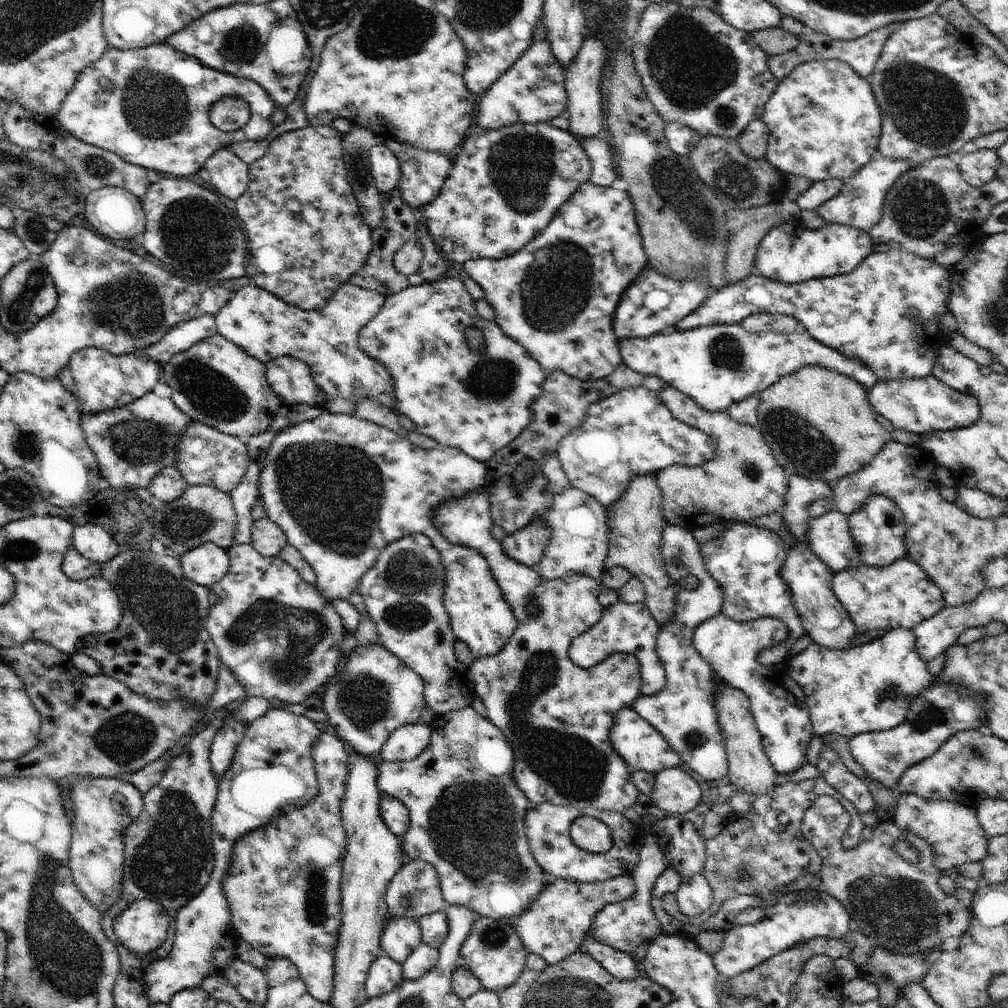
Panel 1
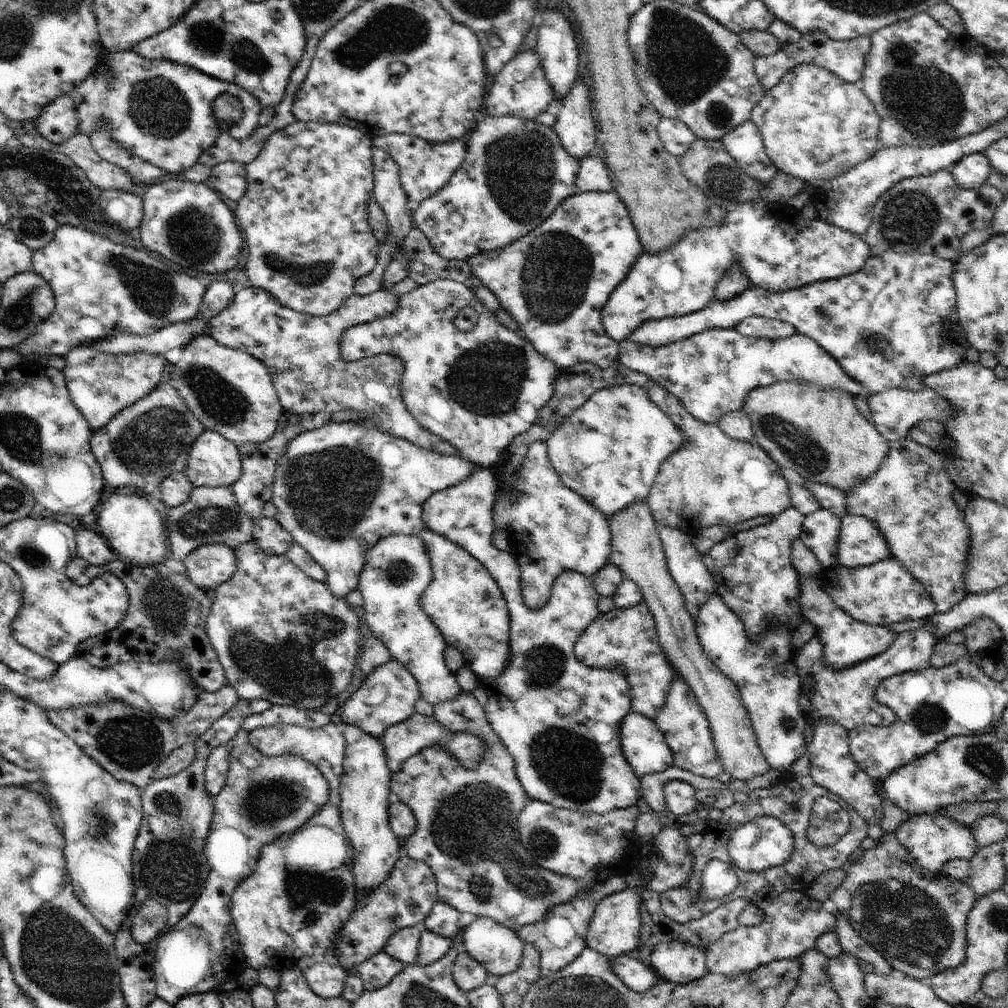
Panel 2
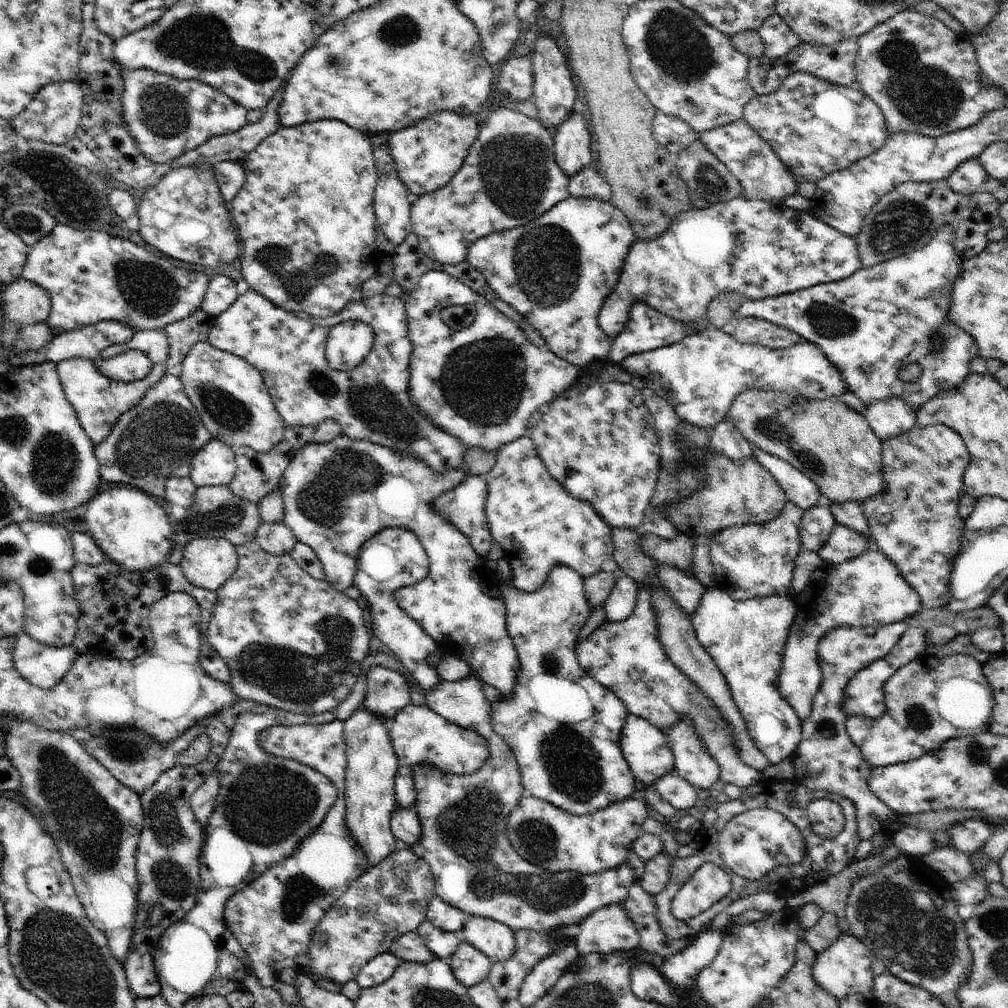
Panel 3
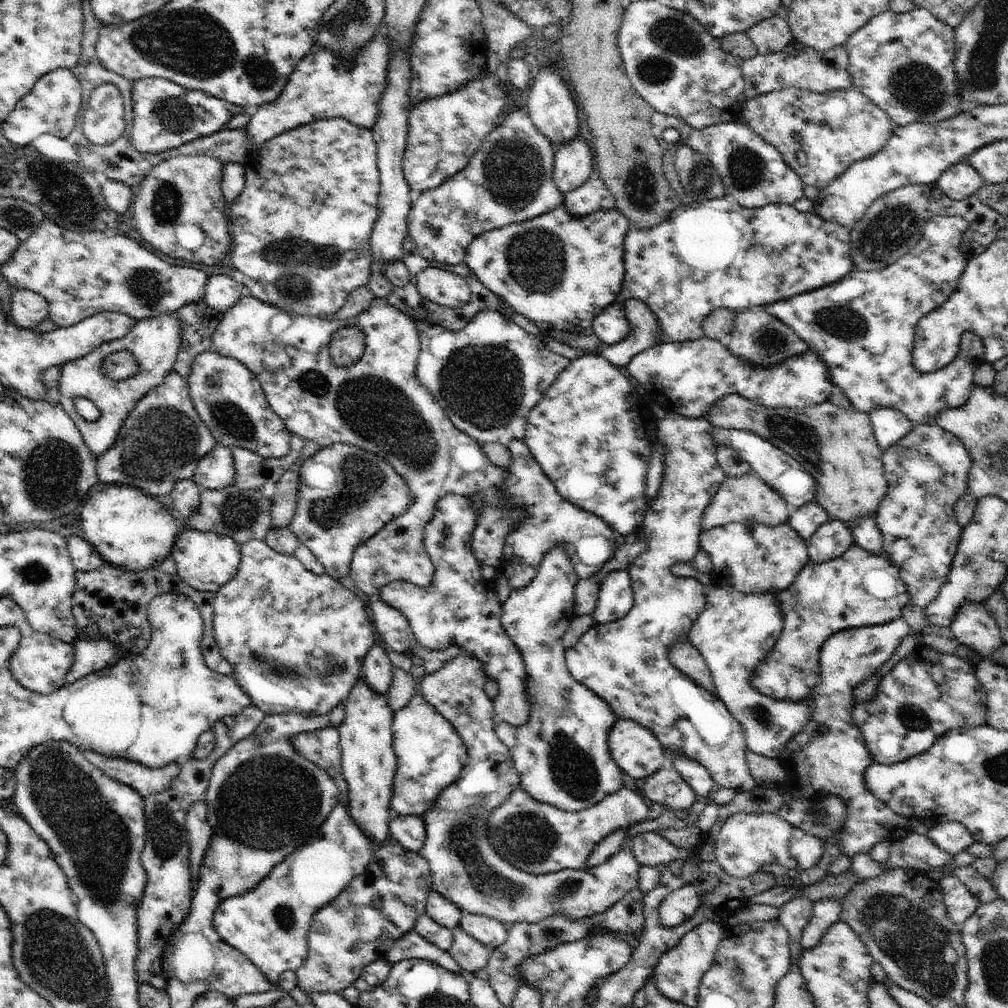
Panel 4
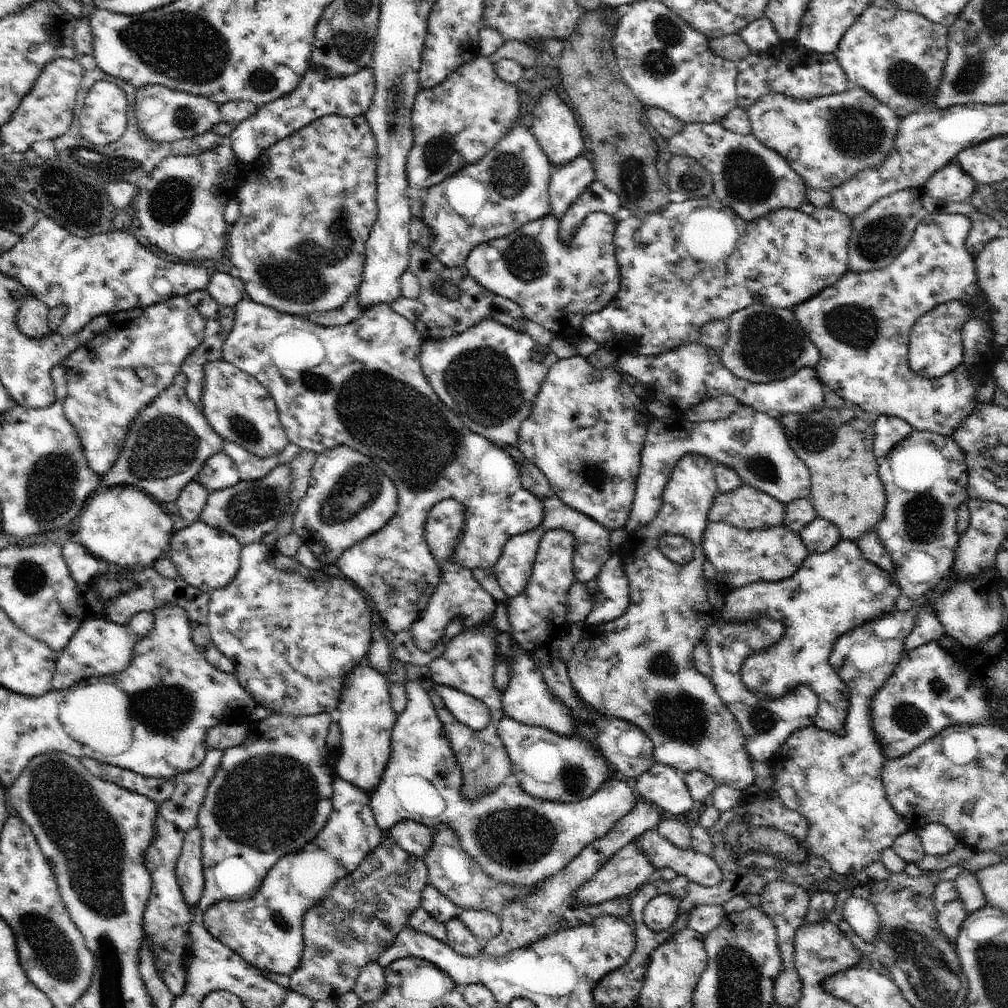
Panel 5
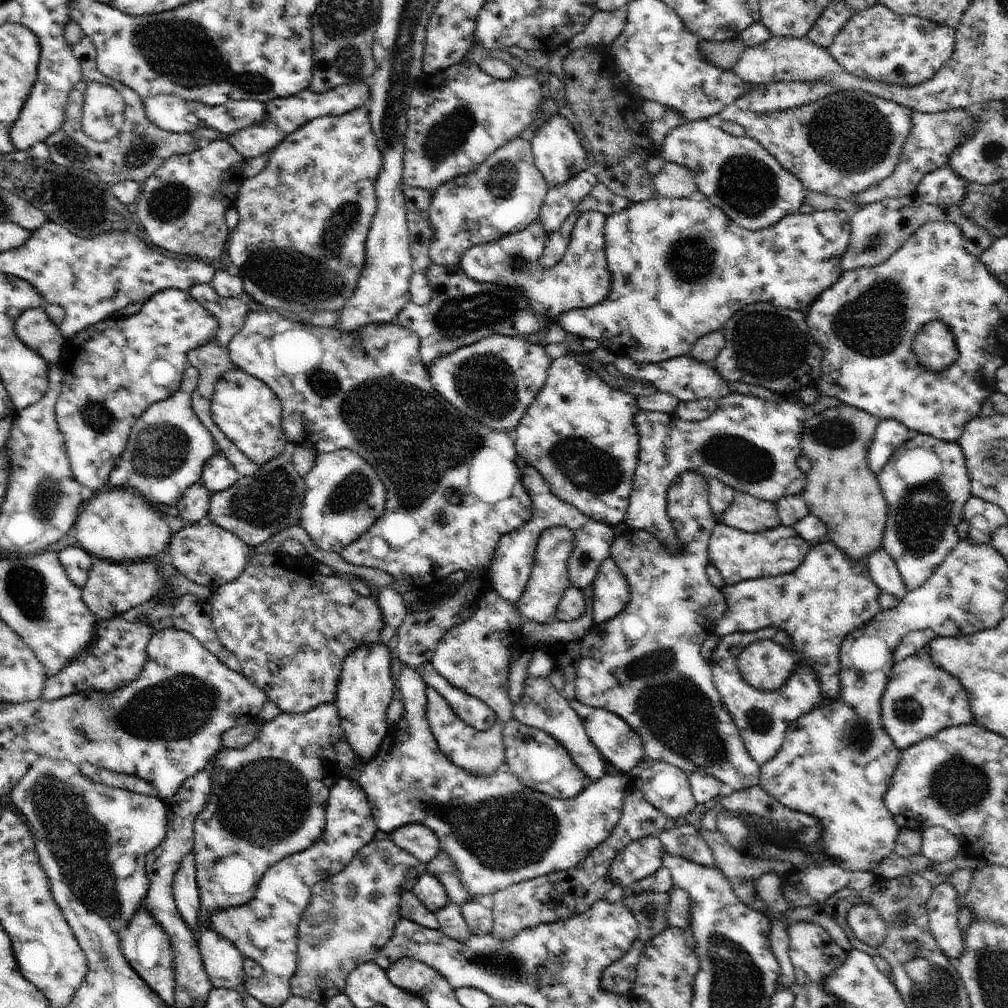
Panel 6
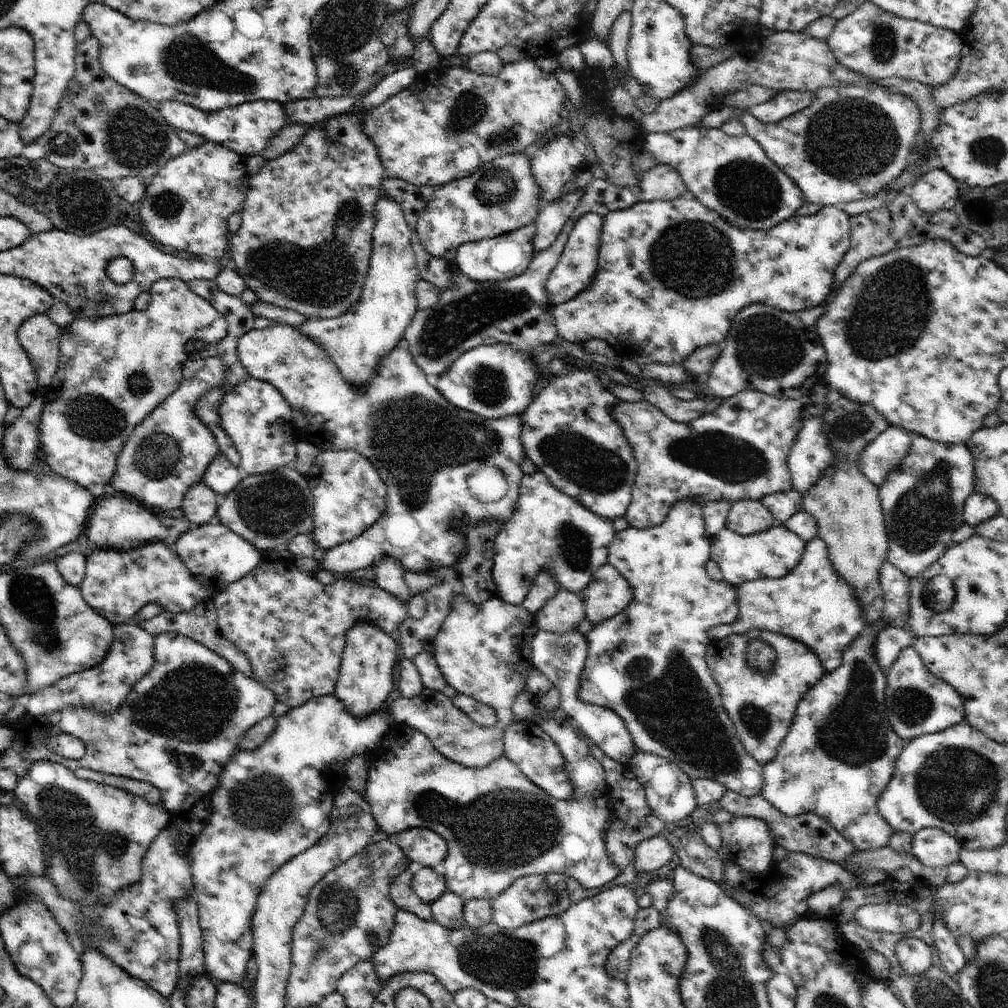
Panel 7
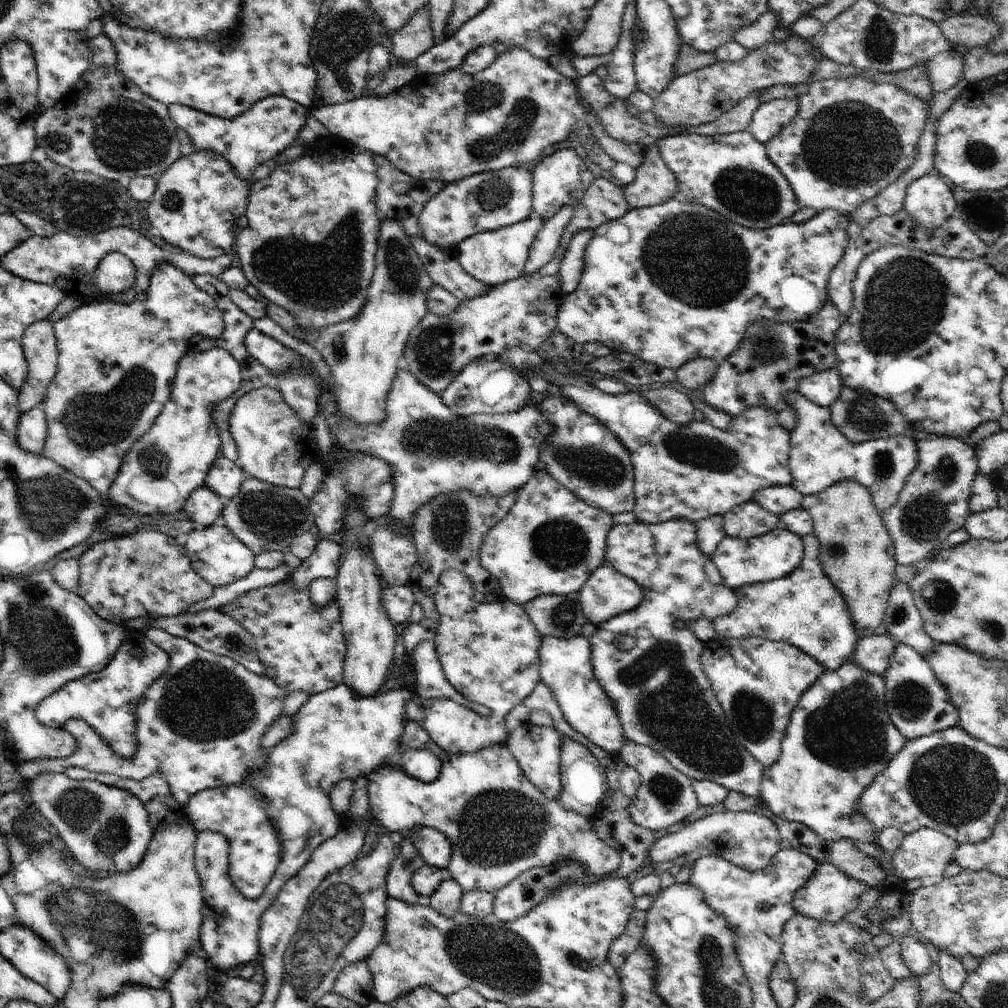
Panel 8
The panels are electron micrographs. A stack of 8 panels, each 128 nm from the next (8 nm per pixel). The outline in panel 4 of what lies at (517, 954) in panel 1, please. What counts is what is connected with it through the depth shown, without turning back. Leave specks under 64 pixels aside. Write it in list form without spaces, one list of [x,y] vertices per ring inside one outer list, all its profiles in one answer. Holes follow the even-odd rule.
[[[464,913],[459,924],[462,930],[494,952],[508,940],[508,927],[499,920],[484,915]]]

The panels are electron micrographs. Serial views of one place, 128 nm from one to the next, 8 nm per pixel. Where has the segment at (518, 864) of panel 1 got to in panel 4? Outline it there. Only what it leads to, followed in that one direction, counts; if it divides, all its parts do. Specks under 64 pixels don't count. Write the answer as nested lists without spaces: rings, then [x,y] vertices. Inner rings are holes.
[[[462,651],[460,656],[452,658],[450,662],[446,662],[440,670],[432,674],[419,675],[424,700],[454,726],[468,746],[468,764],[462,768],[458,780],[450,784],[448,788],[444,788],[434,808],[426,810],[426,814],[422,816],[426,827],[426,840],[419,853],[430,866],[431,890],[459,906],[464,913],[489,916],[505,923],[507,927],[521,922],[538,924],[546,918],[560,916],[560,914],[576,922],[576,920],[592,918],[594,914],[606,912],[618,901],[626,899],[630,890],[638,888],[641,864],[636,860],[630,848],[620,849],[602,864],[587,870],[564,869],[556,873],[536,875],[506,862],[490,843],[488,830],[490,814],[494,808],[502,806],[508,800],[508,796],[520,786],[520,774],[514,767],[510,749],[496,734],[498,719],[495,716],[494,703],[485,691],[488,679],[482,664],[466,651]]]

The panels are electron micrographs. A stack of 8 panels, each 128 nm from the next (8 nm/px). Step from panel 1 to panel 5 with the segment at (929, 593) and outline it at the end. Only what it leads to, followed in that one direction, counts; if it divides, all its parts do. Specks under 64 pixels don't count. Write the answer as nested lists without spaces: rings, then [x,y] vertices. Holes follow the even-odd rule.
[[[842,539],[830,552],[824,554],[808,553],[800,568],[786,580],[780,582],[755,582],[743,586],[740,590],[730,592],[723,597],[720,611],[724,620],[730,622],[750,622],[758,616],[768,616],[784,624],[785,634],[773,645],[765,645],[762,650],[748,656],[740,668],[742,682],[758,699],[775,699],[786,696],[798,686],[810,686],[819,696],[818,714],[814,725],[823,731],[840,731],[845,723],[849,707],[848,687],[840,680],[840,676],[830,666],[828,658],[837,638],[849,630],[854,630],[866,622],[872,622],[890,614],[896,609],[896,600],[902,596],[901,588],[896,583],[893,574],[884,572],[864,558],[858,545],[852,540]]]

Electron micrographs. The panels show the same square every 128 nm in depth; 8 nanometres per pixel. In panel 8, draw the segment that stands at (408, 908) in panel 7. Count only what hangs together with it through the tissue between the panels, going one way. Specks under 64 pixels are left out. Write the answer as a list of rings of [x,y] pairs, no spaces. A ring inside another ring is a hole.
[[[413,828],[402,838],[399,846],[396,846],[396,860],[390,866],[390,872],[386,876],[386,886],[390,898],[402,900],[406,904],[414,906],[428,906],[428,897],[420,896],[412,886],[412,876],[425,862],[420,858],[412,836],[417,828]]]

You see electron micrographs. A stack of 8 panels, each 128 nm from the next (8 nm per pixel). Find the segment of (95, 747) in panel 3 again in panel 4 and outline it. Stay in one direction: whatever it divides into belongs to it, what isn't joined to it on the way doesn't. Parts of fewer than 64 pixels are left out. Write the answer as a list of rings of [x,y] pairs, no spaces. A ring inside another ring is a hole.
[[[86,750],[83,753],[86,760],[98,766],[106,776],[130,786],[141,794],[143,799],[150,794],[160,794],[168,790],[181,769],[181,762],[178,761],[166,764],[164,768],[148,768],[144,764],[138,764],[126,758],[110,758],[92,750]]]

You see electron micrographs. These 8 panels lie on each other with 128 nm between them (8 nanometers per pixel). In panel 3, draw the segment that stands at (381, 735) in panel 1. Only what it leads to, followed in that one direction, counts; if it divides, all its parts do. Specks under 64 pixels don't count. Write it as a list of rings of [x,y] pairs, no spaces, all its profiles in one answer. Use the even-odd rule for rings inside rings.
[[[374,666],[366,676],[367,693],[359,708],[390,722],[411,703],[410,684],[402,673],[389,667]]]

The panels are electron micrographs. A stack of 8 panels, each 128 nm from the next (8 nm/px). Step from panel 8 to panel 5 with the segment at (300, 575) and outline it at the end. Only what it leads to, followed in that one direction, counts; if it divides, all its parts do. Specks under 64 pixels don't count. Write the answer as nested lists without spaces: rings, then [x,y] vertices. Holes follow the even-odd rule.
[[[242,299],[235,307],[236,320],[224,342],[222,358],[257,378],[270,392],[288,440],[318,455],[340,445],[350,446],[372,458],[398,490],[398,510],[394,518],[382,530],[346,550],[336,562],[349,581],[373,598],[373,610],[378,612],[386,632],[400,634],[410,629],[436,592],[442,570],[430,554],[424,539],[424,527],[428,512],[438,502],[454,499],[466,508],[464,534],[460,536],[452,558],[471,571],[494,568],[507,540],[534,530],[542,522],[542,502],[522,486],[519,467],[510,454],[502,450],[503,445],[470,432],[462,419],[432,390],[422,372],[420,360],[425,338],[414,324],[394,312],[390,305],[382,302],[370,306],[356,320],[338,326],[322,326],[306,317],[286,314],[252,299]],[[490,450],[494,450],[494,466],[502,466],[502,476],[496,476],[496,484],[502,480],[502,492],[498,494],[484,492],[479,484],[478,470],[486,466]]]

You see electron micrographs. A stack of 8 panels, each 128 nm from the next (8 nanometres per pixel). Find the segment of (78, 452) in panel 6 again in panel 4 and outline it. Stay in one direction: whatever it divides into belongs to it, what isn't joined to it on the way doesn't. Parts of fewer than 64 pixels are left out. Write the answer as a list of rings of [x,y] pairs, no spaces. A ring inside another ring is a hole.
[[[176,313],[160,314],[160,316],[154,316],[154,318],[145,318],[144,320],[139,320],[138,324],[124,338],[105,342],[102,346],[95,348],[90,354],[78,358],[78,360],[66,362],[61,366],[59,380],[60,404],[62,404],[66,414],[72,418],[72,422],[80,430],[80,434],[82,434],[94,456],[101,458],[102,454],[106,454],[112,448],[112,444],[116,442],[118,432],[120,432],[124,420],[134,410],[138,401],[144,398],[150,390],[160,386],[164,382],[164,378],[172,372],[174,362],[176,362],[178,356],[178,348],[182,344],[181,333],[183,333],[182,327]],[[120,350],[128,350],[136,358],[136,364],[138,364],[138,368],[142,372],[134,374],[128,380],[114,382],[108,376],[104,376],[100,368],[102,368],[102,362],[104,362],[106,356],[120,352]],[[77,397],[92,400],[100,411],[99,418],[95,421],[86,421],[80,417],[76,412],[76,408],[74,408],[74,399]]]

